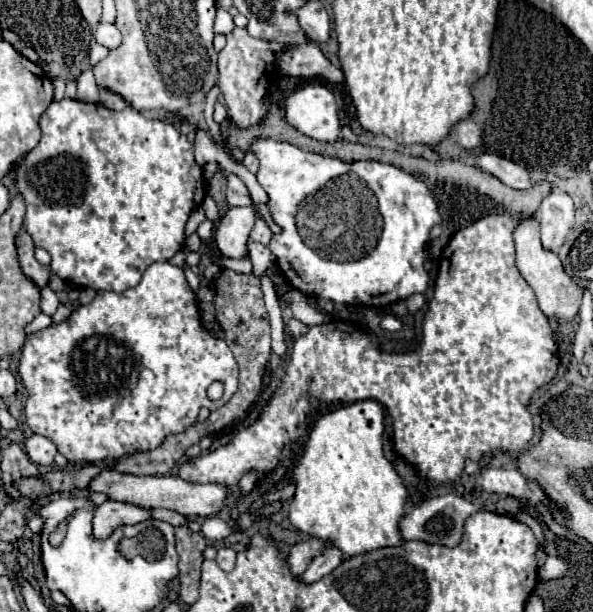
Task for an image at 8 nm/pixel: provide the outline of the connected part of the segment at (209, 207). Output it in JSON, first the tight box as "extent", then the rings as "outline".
{"extent":[202,196,220,221],"outline":[[[210,196],[204,198],[205,201],[202,202],[202,208],[204,209],[205,216],[210,221],[215,221],[217,218],[220,218],[219,209]]]}

